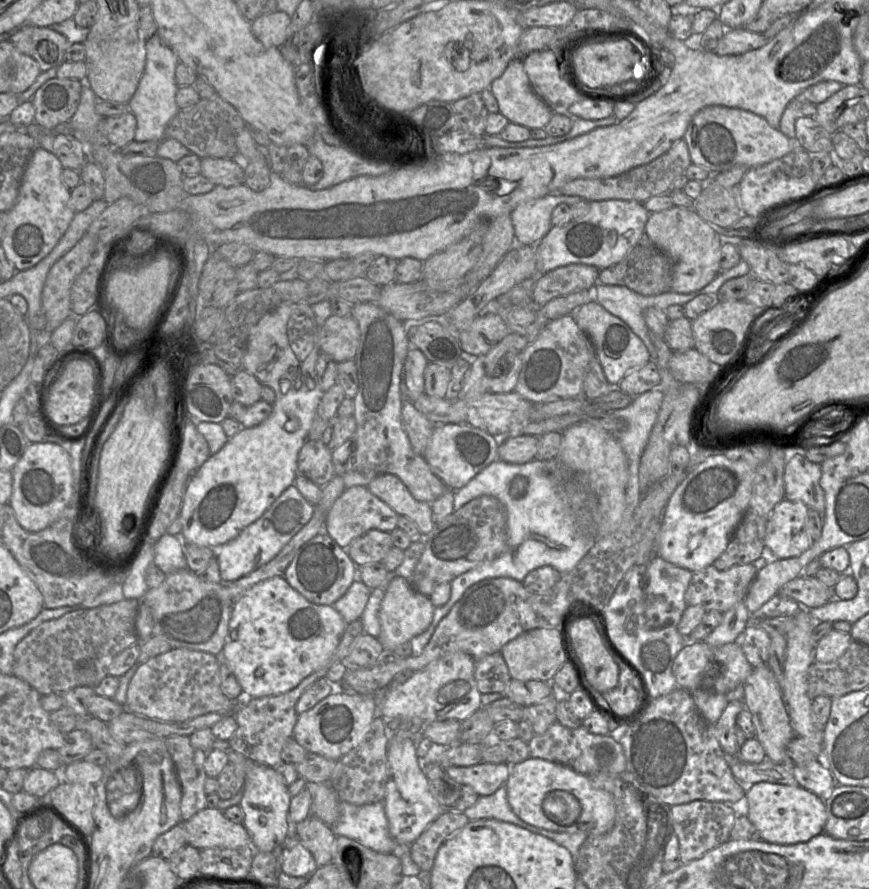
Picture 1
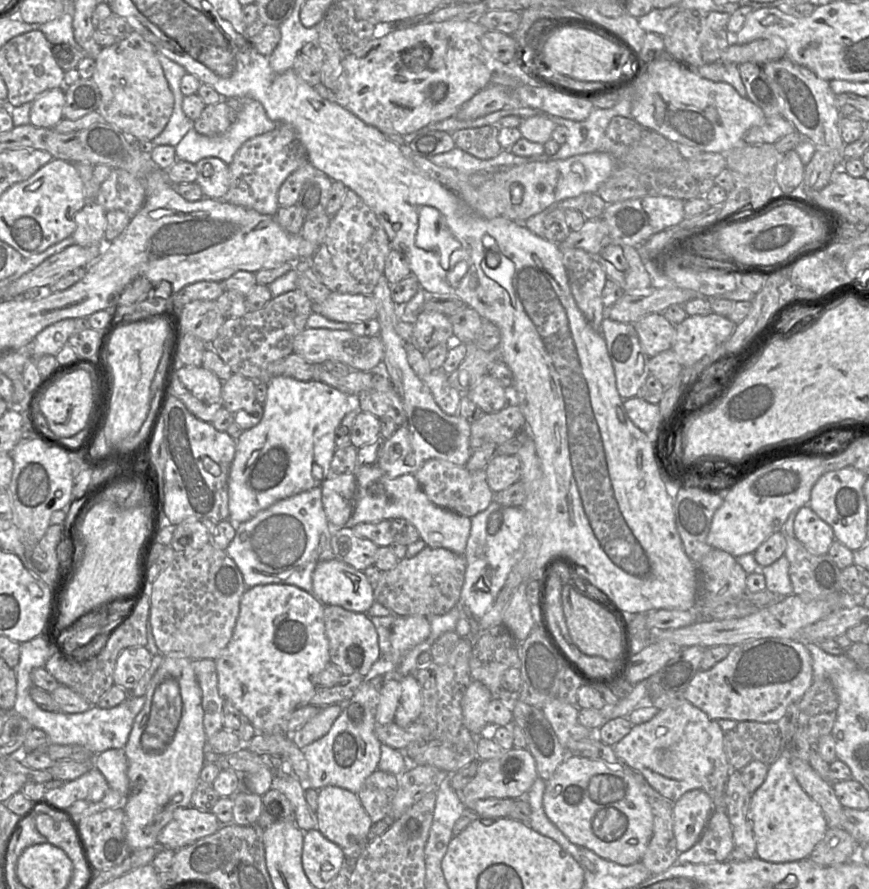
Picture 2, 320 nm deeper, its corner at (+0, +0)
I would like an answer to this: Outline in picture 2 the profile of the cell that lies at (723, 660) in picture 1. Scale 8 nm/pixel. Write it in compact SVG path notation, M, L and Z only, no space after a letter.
M766 638L732 646L726 658L706 671L699 670L684 691L687 701L705 712L711 719L731 719L737 722L778 722L787 707L798 702L813 682L812 658L802 641Z

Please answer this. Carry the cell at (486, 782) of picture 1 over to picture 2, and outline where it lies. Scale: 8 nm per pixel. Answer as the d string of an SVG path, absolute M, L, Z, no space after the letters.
M513 748L498 758L482 760L474 778L458 794L465 807L472 809L478 800L488 798L516 799L527 795L538 777L535 760L528 749Z

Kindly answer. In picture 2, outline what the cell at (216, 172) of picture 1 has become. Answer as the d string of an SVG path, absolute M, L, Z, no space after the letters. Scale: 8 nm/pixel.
M207 157L196 164L196 183L200 186L204 197L221 200L230 187L230 168L217 157Z

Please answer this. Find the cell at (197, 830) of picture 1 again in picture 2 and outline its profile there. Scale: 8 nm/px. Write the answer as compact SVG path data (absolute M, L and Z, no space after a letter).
M192 806L177 808L170 822L159 832L157 842L164 848L178 850L215 833L221 826L212 812L203 812Z

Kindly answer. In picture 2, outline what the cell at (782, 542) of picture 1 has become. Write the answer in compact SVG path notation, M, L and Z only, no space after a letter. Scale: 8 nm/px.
M808 505L798 509L793 529L795 538L814 555L828 554L835 540L832 527Z

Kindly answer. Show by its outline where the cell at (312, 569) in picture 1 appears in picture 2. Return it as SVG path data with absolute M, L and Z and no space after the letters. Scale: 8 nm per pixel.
M334 558L317 564L312 575L312 593L323 605L340 606L345 610L367 613L375 602L374 586L372 586L363 571Z

